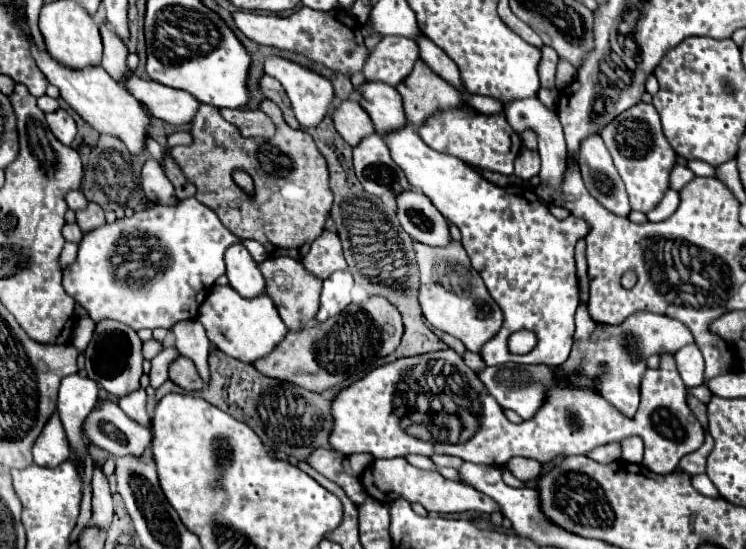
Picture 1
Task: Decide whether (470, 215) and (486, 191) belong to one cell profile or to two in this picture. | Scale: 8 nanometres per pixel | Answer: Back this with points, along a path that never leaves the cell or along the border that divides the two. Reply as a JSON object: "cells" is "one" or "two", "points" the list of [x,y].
{"cells":"one","points":[[475,202]]}

